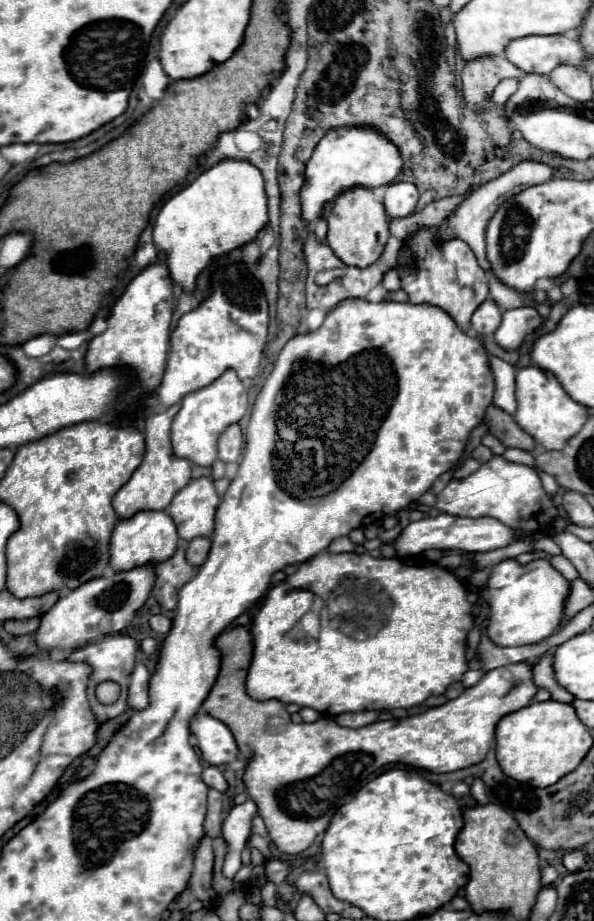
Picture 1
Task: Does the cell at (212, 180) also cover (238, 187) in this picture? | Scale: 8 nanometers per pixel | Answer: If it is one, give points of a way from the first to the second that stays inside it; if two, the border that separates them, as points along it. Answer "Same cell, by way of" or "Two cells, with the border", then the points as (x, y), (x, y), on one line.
Same cell, by way of (226, 179)

